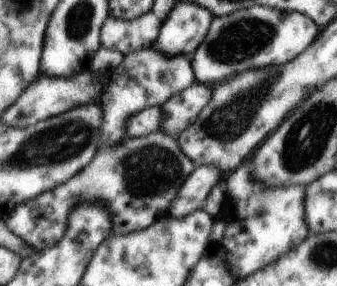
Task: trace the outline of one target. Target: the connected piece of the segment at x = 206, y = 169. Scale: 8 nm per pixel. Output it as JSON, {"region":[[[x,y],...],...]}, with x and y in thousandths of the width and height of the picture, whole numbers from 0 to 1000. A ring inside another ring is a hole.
{"region":[[[605,573],[588,580],[558,615],[528,671],[528,685],[510,699],[510,720],[499,727],[510,762],[546,762],[570,741],[582,741],[588,727],[599,727],[617,671],[641,650],[653,622],[647,587],[635,587],[629,573]]]}

